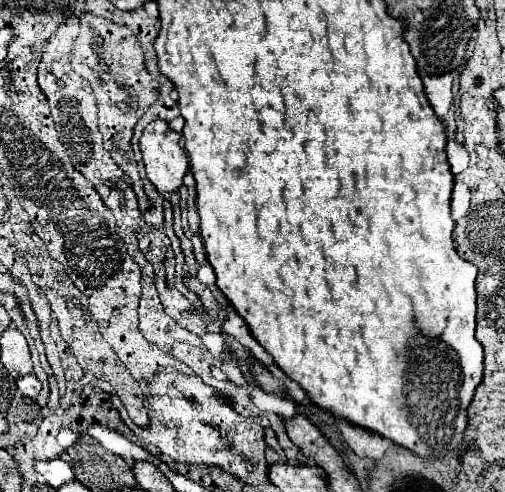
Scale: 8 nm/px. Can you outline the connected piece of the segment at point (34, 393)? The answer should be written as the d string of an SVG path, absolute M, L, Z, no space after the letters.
M27 374L27 376L17 378L17 388L21 390L23 396L35 400L39 396L39 392L41 392L41 382L35 378L35 374Z

